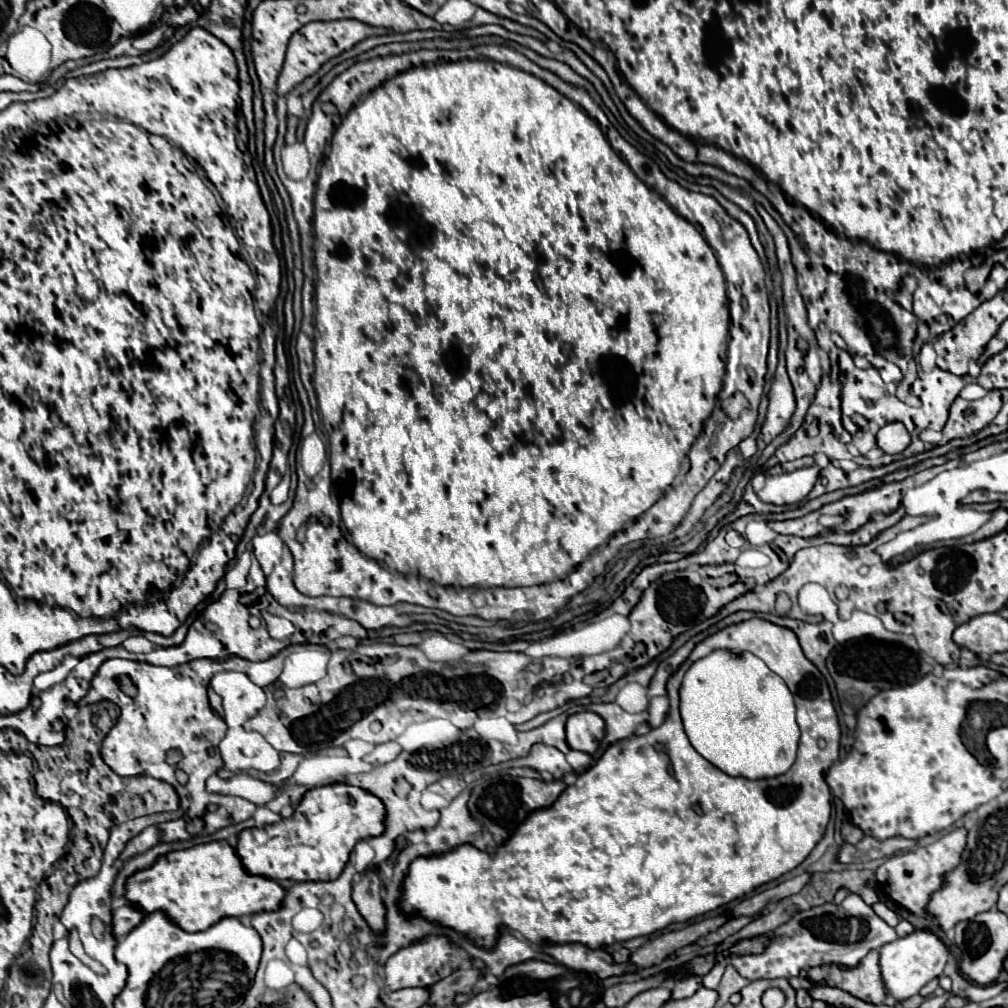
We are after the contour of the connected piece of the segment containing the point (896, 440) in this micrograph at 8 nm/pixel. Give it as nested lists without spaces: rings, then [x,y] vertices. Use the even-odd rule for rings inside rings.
[[[890,422],[878,432],[878,446],[886,454],[900,454],[910,444],[910,434],[902,422]]]

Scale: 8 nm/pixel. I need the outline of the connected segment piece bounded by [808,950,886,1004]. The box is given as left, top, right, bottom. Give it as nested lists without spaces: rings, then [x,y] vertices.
[[[876,950],[868,952],[856,968],[844,968],[844,966],[810,968],[808,980],[810,978],[812,978],[812,984],[836,986],[836,988],[846,990],[848,994],[852,994],[864,1002],[882,1004],[886,998]]]

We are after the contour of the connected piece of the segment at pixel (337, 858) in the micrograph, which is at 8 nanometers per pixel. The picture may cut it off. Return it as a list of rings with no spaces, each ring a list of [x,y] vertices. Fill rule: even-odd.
[[[328,784],[310,788],[290,818],[238,834],[236,854],[252,876],[270,880],[336,880],[348,862],[354,844],[384,832],[384,804],[362,788]]]

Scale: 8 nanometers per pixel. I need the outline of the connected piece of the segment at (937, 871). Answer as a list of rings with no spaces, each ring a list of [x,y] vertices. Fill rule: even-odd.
[[[956,828],[956,830],[948,832],[948,834],[944,834],[934,844],[920,846],[920,848],[910,850],[906,854],[896,854],[896,856],[888,858],[884,864],[880,864],[874,870],[876,882],[896,904],[910,910],[912,914],[926,916],[924,906],[928,904],[932,892],[936,892],[942,886],[944,874],[948,874],[950,870],[954,870],[958,866],[964,846],[966,846],[966,830]]]

